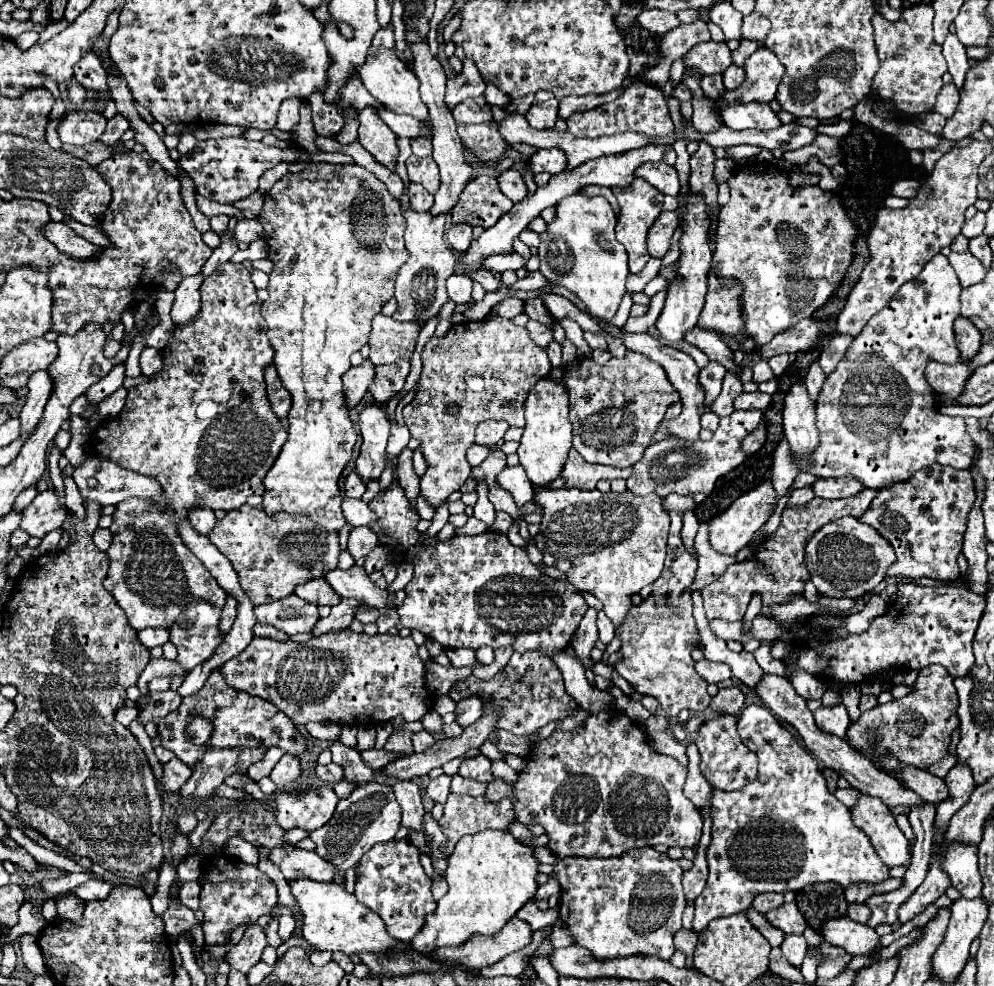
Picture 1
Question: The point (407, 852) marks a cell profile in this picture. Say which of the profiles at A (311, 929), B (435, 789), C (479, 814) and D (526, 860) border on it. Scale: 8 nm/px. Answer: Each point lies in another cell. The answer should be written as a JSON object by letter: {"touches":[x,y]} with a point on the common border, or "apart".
{"A":{"touches":[379,917]},"B":"apart","C":"apart","D":{"touches":[423,923]}}

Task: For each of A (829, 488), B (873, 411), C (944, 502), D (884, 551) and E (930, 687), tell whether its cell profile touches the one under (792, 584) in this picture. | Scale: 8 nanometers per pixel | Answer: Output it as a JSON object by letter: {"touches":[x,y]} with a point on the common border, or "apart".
{"A":{"touches":[839,498]},"B":{"touches":[871,487]},"C":{"touches":[869,505]},"D":{"touches":[813,535]},"E":"apart"}

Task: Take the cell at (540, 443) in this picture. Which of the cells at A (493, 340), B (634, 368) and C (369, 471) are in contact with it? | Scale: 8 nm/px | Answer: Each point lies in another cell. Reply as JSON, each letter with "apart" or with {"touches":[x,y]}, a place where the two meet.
{"A":{"touches":[528,395]},"B":{"touches":[568,405]},"C":"apart"}

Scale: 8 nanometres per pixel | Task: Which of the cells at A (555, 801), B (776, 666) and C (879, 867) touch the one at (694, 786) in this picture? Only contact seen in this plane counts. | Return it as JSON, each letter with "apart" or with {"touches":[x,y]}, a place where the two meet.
{"A":{"touches":[691,801]},"B":"apart","C":{"touches":[710,814]}}

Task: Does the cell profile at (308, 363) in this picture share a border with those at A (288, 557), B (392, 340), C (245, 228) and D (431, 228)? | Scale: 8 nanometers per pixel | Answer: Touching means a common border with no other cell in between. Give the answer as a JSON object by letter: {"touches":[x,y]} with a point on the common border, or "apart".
{"A":{"touches":[299,515]},"B":{"touches":[371,326]},"C":{"touches":[260,226]},"D":{"touches":[405,249]}}

